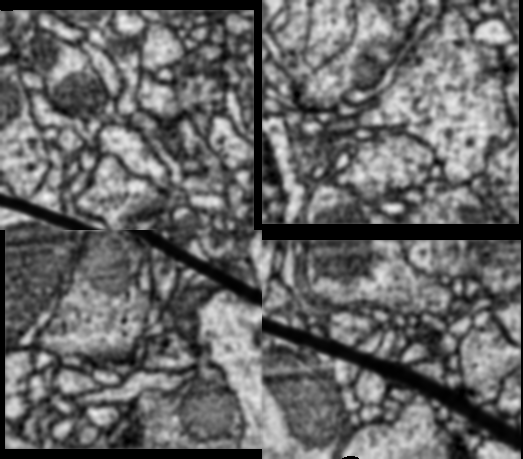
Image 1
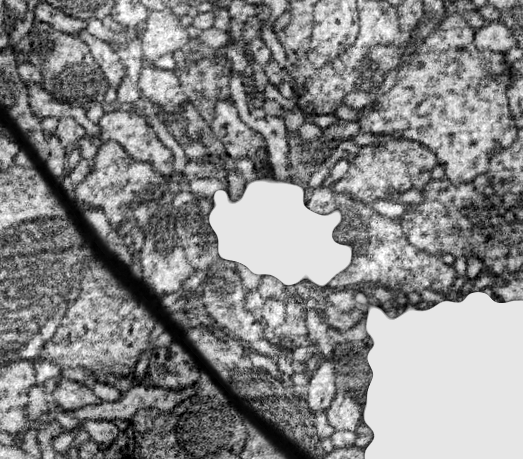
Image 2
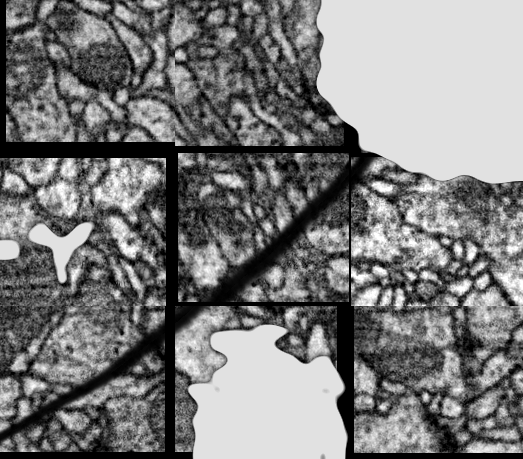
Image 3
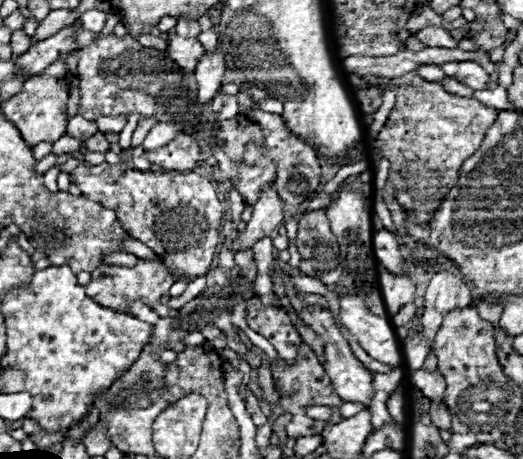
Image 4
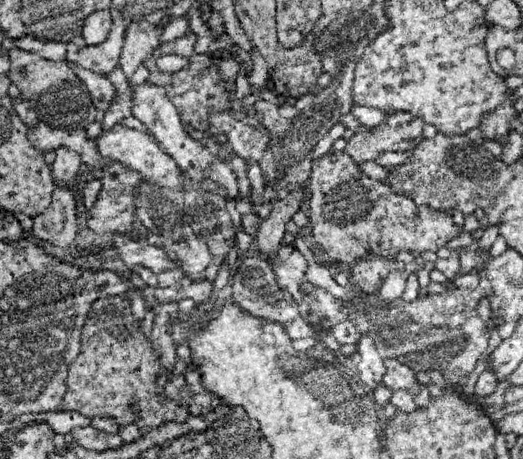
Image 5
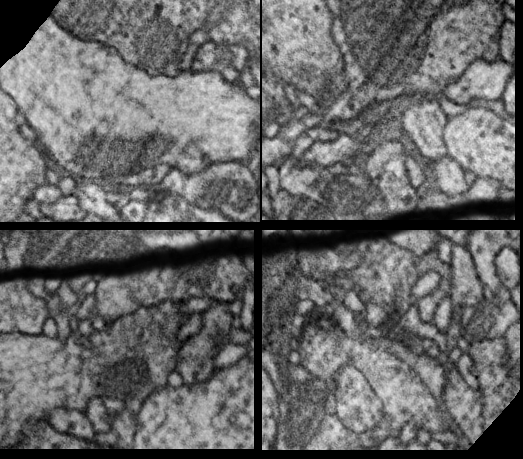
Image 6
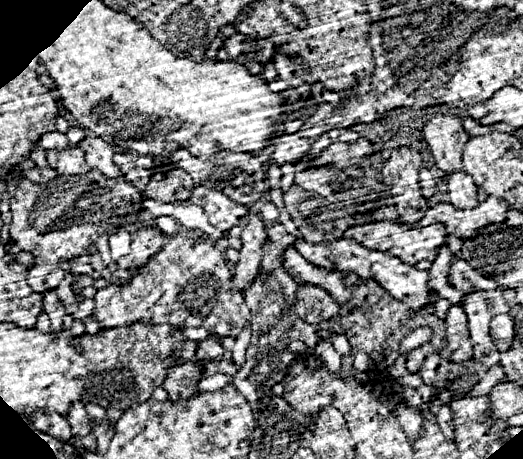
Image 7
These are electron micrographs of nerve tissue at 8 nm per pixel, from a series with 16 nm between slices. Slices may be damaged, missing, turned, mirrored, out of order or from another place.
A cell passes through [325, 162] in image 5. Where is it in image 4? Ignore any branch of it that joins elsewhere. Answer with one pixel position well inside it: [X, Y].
[180, 220]

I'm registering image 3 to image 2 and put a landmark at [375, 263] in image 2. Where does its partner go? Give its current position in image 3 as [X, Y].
[371, 240]

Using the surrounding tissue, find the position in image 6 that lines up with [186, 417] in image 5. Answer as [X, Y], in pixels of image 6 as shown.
[211, 36]

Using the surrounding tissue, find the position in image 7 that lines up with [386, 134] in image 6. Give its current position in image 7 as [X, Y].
[406, 143]

